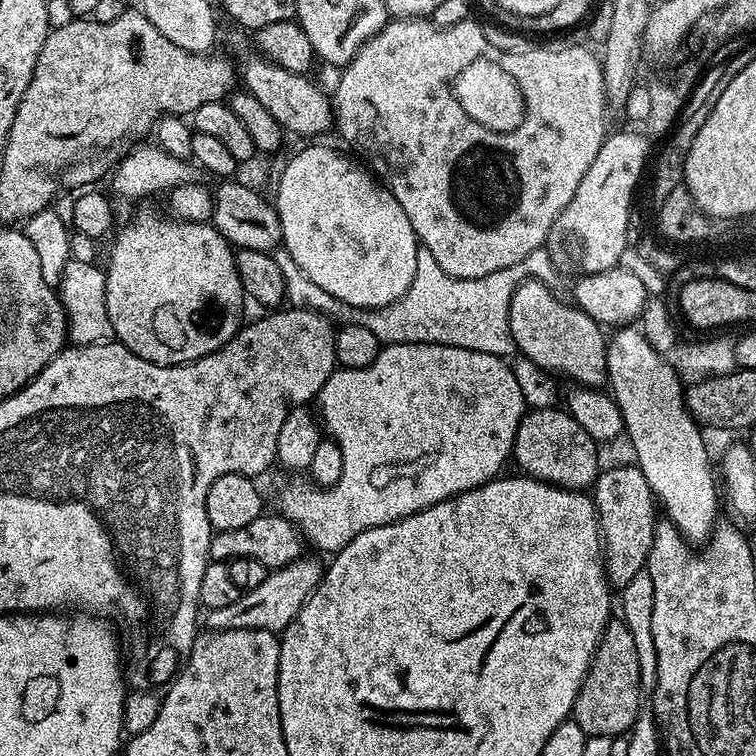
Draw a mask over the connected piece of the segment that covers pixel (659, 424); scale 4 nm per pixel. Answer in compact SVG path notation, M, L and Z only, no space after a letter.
M621 326L611 333L610 339L607 341L608 346L608 378L606 381L607 387L610 389L610 395L613 400L616 401L618 410L622 414L624 419L624 432L628 440L632 443L632 452L634 457L634 463L636 467L642 470L642 474L646 478L646 482L650 482L650 490L653 497L657 501L660 500L664 503L663 515L668 519L676 529L683 534L684 539L693 546L700 546L705 543L711 537L714 529L717 527L718 521L716 521L716 500L718 504L718 480L714 475L714 464L708 461L708 448L704 445L704 436L701 425L697 423L695 417L688 412L688 408L685 404L685 385L680 385L680 380L676 377L676 372L667 364L665 357L658 351L654 350L654 346L650 346L650 342L646 342L643 331L636 326Z

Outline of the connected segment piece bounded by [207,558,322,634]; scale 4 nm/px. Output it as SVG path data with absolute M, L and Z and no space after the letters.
M301 558L281 568L271 569L268 577L254 586L254 590L243 593L238 602L230 602L230 606L218 606L207 613L209 629L240 630L242 628L261 628L267 632L283 633L290 622L298 614L298 610L314 594L322 579L322 564L316 560Z

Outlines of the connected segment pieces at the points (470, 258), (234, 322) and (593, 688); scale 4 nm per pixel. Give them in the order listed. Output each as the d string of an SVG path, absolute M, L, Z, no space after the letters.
M428 18L389 19L382 30L378 30L360 47L351 62L343 65L341 72L344 73L336 84L336 93L333 91L330 96L334 109L335 131L340 131L341 138L353 148L351 151L379 177L385 188L390 189L394 198L398 198L398 206L406 210L406 218L410 218L410 226L414 226L417 241L426 250L430 250L430 254L434 254L434 262L438 262L438 266L442 266L442 270L446 270L446 274L454 278L486 278L486 274L494 274L494 270L506 270L506 266L520 264L526 258L526 254L545 247L558 214L562 214L562 210L566 210L566 202L574 198L578 182L582 182L586 170L590 170L590 162L598 158L598 150L602 150L602 142L610 132L610 127L608 128L610 109L608 100L604 97L605 69L602 67L601 57L597 53L595 56L588 48L579 48L576 44L570 45L569 48L528 48L525 52L510 50L510 58L504 58L508 70L502 74L506 74L512 80L512 86L514 82L518 82L518 102L522 102L520 112L522 122L514 122L514 126L508 126L510 128L491 128L490 125L483 124L480 121L483 120L481 113L466 110L464 100L458 91L458 81L461 79L459 76L471 64L490 64L494 66L496 73L498 71L498 60L490 58L488 53L490 47L488 36L474 20L469 18L458 22L458 26L439 28Z
M136 216L120 233L118 233L119 231L115 233L117 236L116 241L112 244L112 257L109 258L105 271L106 309L110 316L110 322L113 323L115 339L126 345L134 354L138 354L138 358L146 358L146 362L154 362L155 364L189 364L192 360L197 360L206 354L219 350L242 327L240 315L244 312L246 297L240 275L236 269L236 252L228 243L227 238L216 229L215 224L211 222L195 224L164 216Z
M609 619L596 653L592 655L592 665L576 695L571 719L587 737L615 737L631 732L642 711L640 684L642 677L638 670L638 646L634 634L619 619Z

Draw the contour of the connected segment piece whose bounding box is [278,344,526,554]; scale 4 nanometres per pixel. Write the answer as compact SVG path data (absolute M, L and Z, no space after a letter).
M389 344L381 347L374 362L368 365L372 370L366 374L366 382L374 388L378 404L372 406L374 414L366 420L360 446L352 448L352 454L360 454L360 458L352 456L346 462L342 478L333 488L323 489L305 482L290 485L280 496L279 515L295 524L311 547L313 544L327 554L339 552L358 534L374 526L393 524L497 479L500 467L509 463L514 438L526 411L526 389L518 386L512 364L494 354L441 344Z

